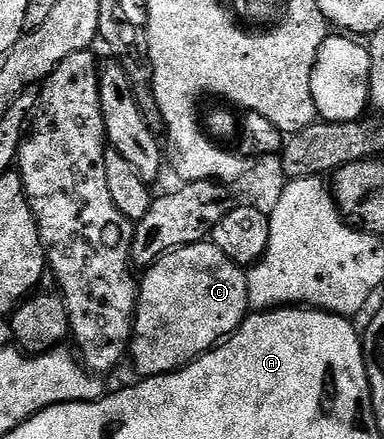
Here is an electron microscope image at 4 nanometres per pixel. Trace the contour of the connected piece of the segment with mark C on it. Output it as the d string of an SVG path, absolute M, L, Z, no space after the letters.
M208 240L172 249L144 270L137 291L133 340L128 356L142 378L176 373L209 352L239 328L250 312L249 292L242 266L235 264Z

